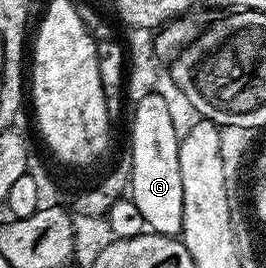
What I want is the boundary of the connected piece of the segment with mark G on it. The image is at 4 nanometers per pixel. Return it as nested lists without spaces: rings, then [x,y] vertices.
[[[160,91],[152,92],[131,106],[132,109],[132,177],[130,199],[151,232],[164,236],[181,236],[182,167],[178,167],[181,134],[176,133],[172,109]]]

